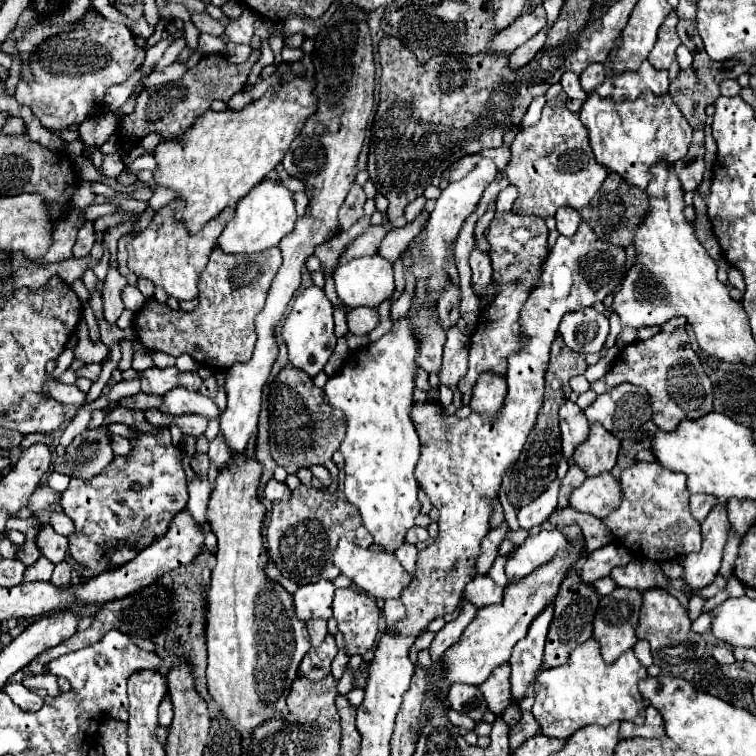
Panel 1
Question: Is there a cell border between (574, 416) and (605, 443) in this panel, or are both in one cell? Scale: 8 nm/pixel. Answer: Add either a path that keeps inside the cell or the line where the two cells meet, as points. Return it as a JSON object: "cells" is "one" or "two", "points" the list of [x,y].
{"cells":"two","points":[[572,457],[574,451],[580,445],[582,445],[582,443],[584,443],[586,439],[588,439],[589,428]]}

